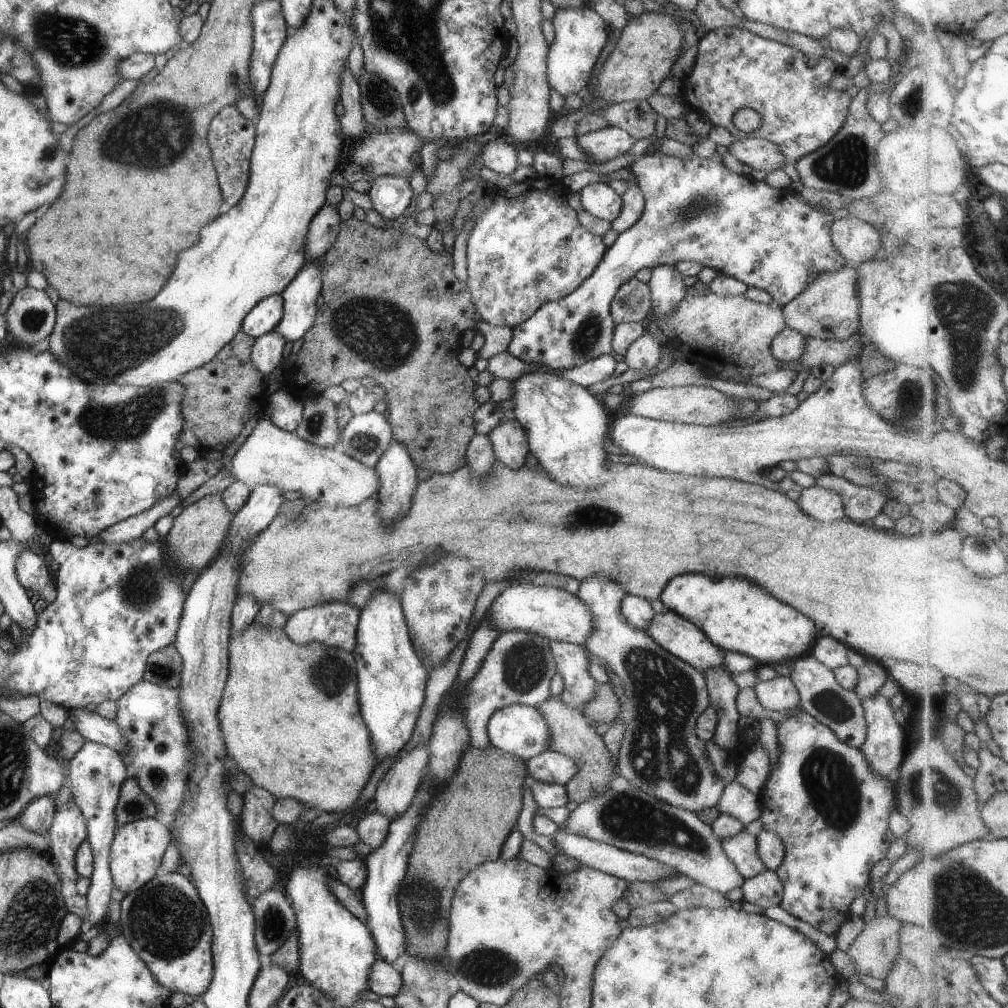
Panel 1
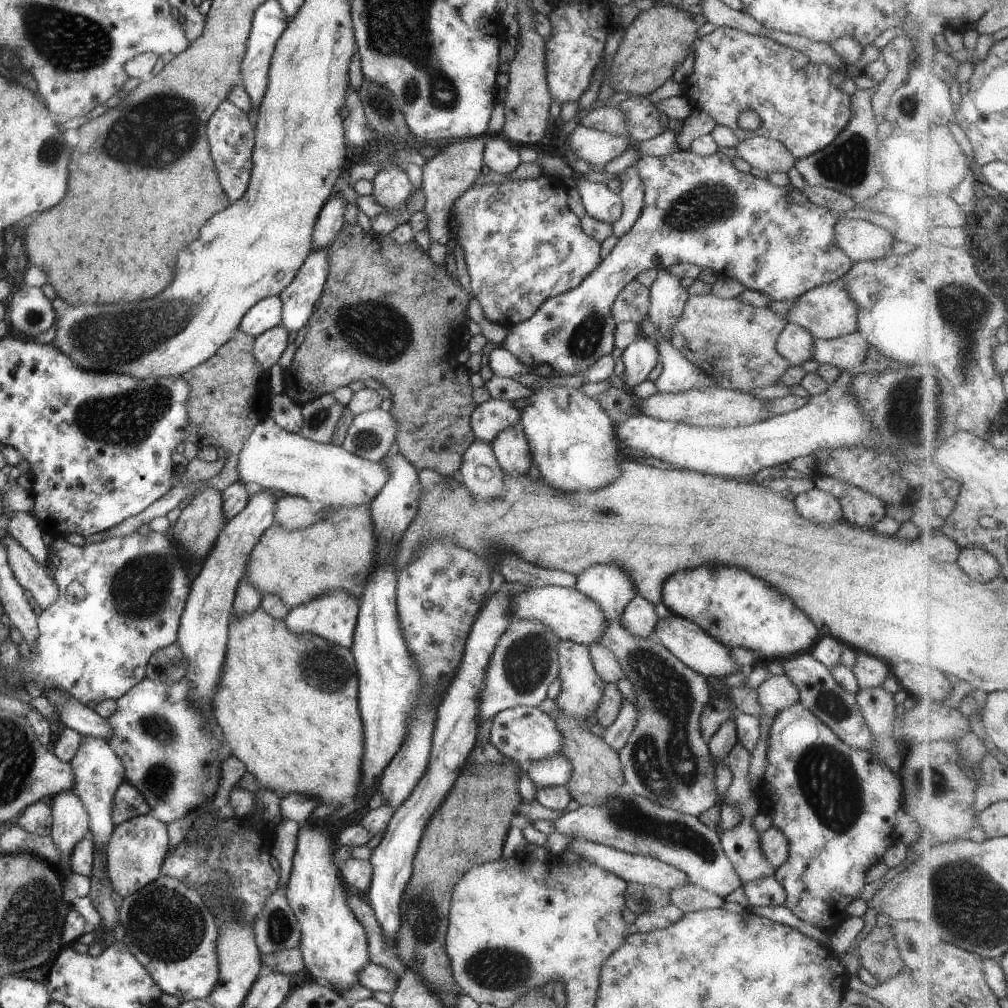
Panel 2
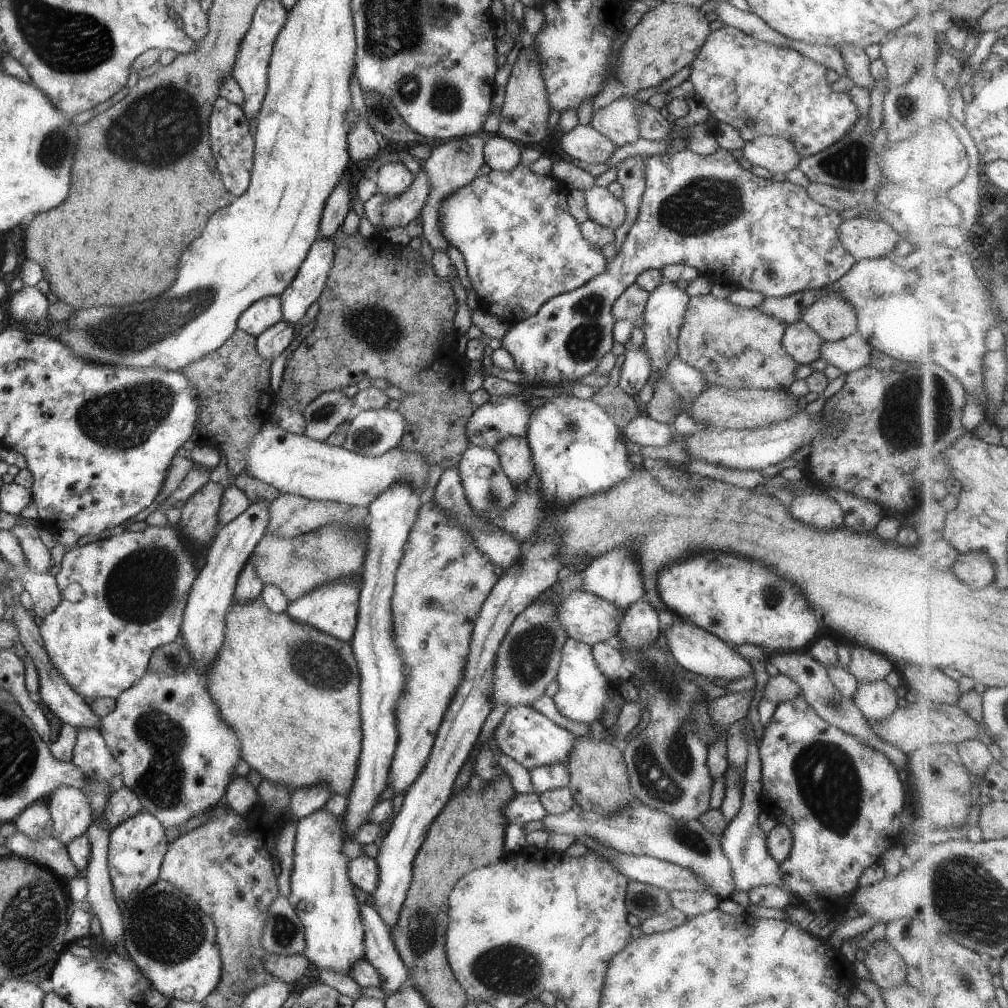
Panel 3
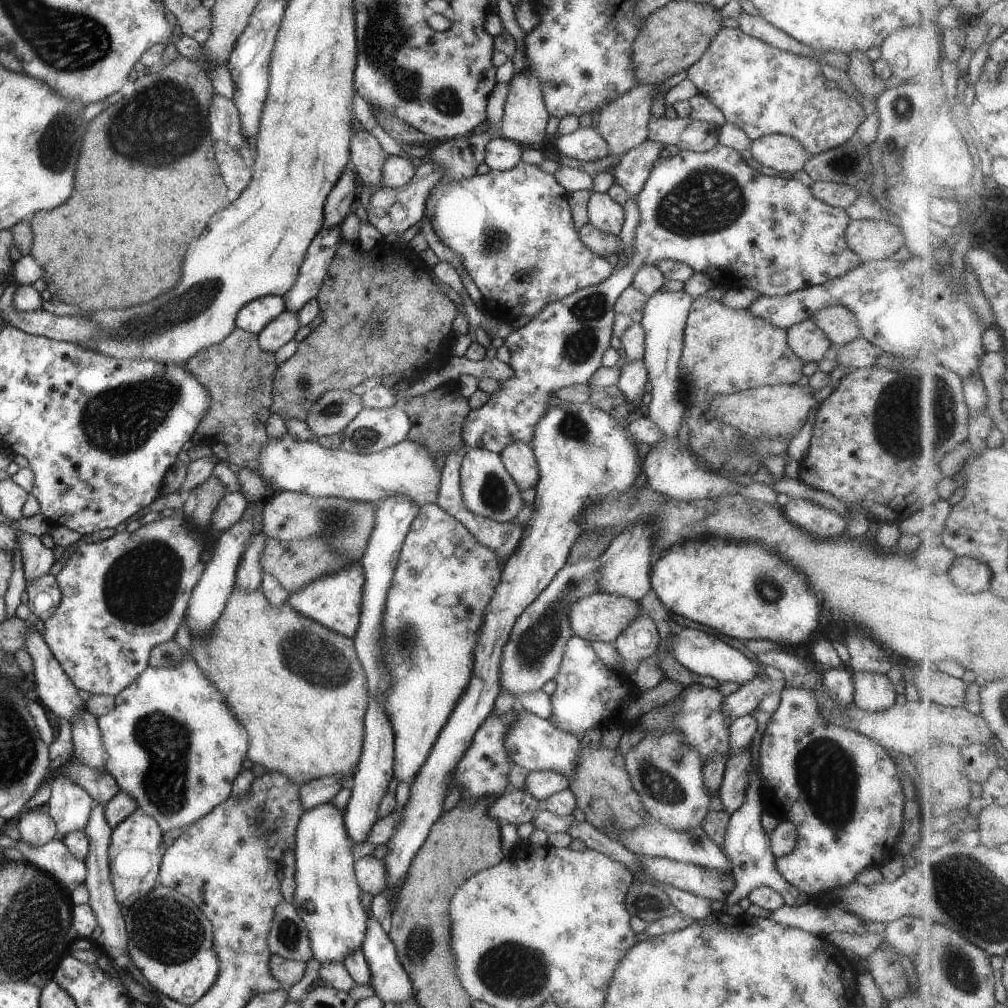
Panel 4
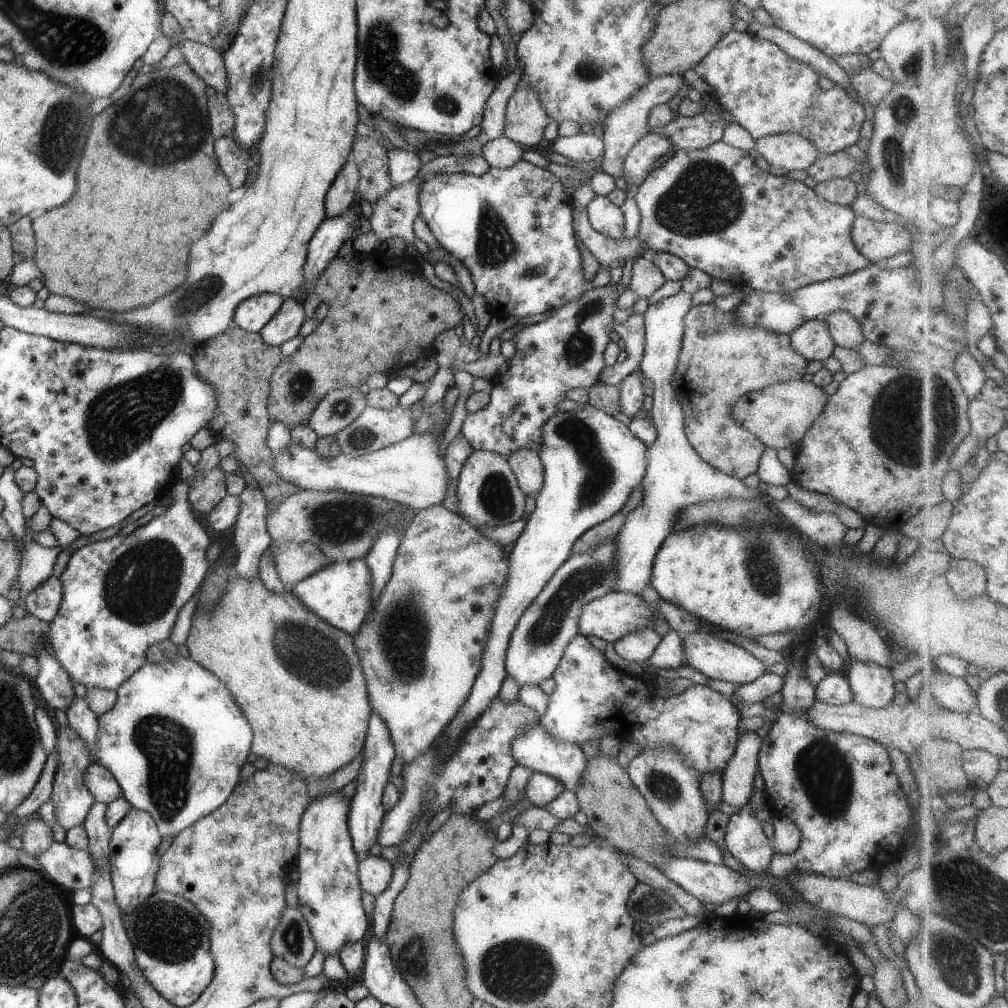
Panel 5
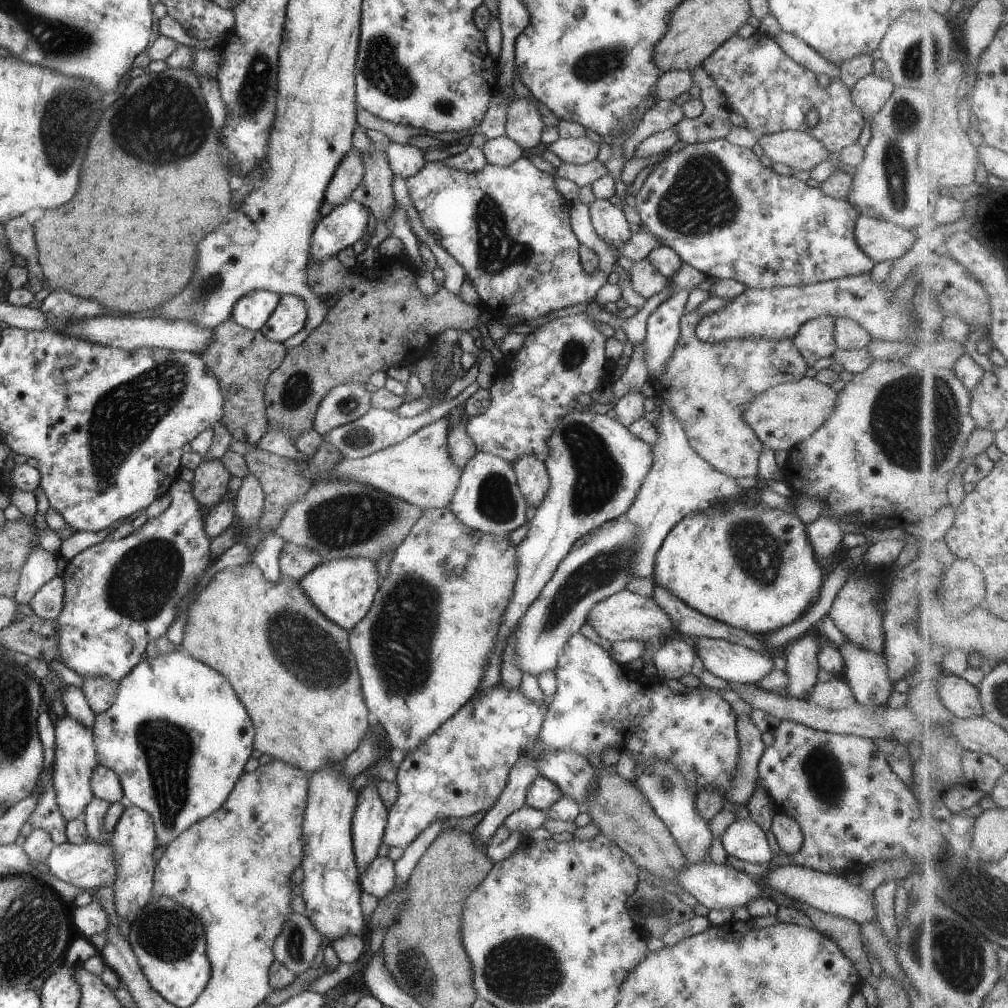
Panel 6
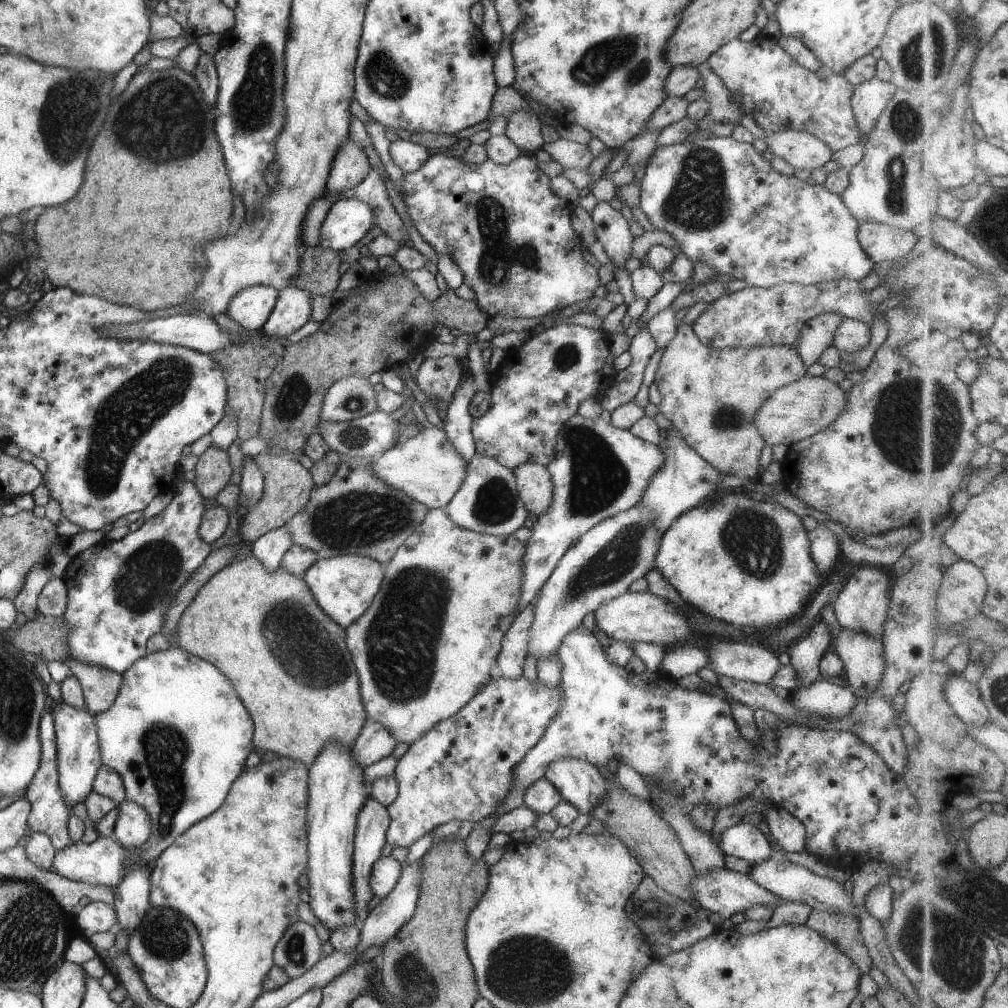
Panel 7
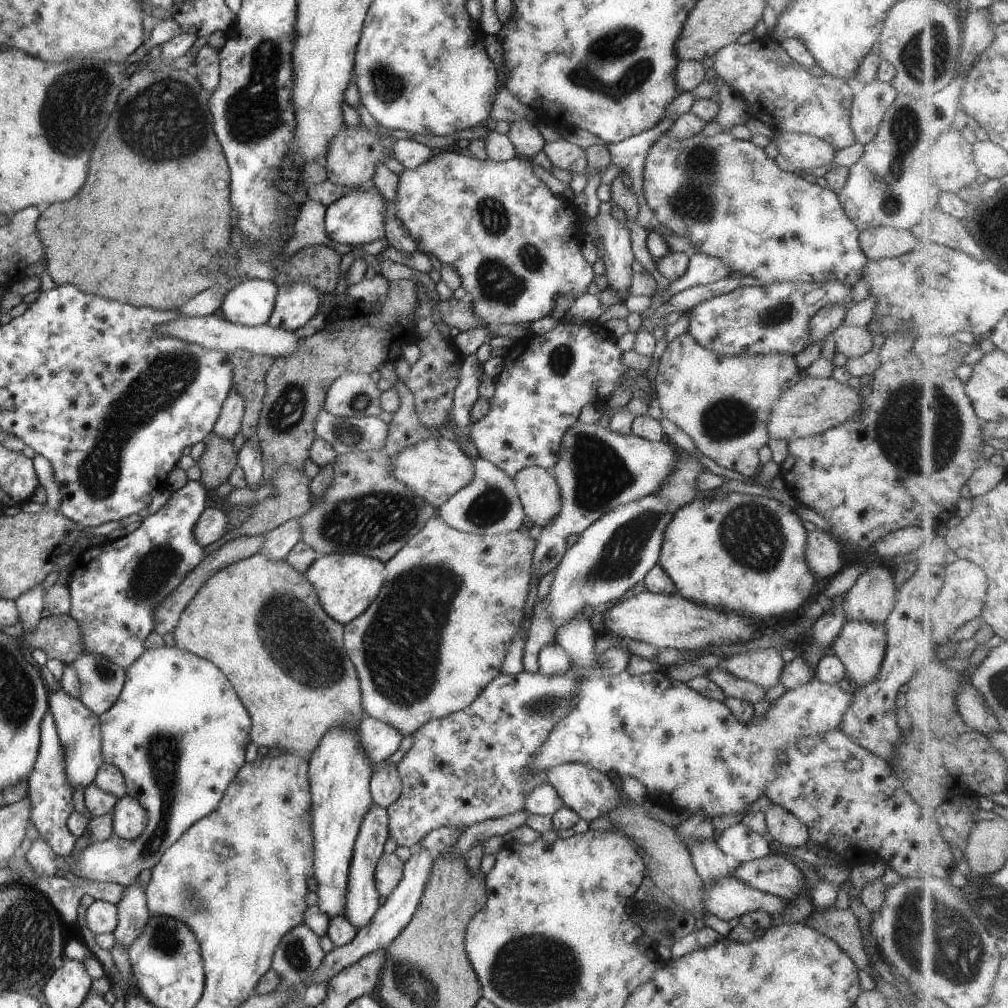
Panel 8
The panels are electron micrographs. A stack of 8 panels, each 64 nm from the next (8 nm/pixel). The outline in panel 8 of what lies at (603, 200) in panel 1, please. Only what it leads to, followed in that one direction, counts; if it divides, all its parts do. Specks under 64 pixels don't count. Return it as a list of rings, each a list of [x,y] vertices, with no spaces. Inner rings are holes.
[[[611,200],[600,202],[594,216],[597,236],[601,240],[602,258],[607,278],[607,289],[624,301],[629,296],[631,261],[634,259],[629,245],[629,232],[624,223],[611,216]]]

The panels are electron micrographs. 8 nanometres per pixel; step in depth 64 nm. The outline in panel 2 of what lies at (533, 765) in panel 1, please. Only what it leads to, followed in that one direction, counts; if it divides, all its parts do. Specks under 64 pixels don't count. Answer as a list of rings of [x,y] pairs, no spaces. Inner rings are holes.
[[[563,755],[543,756],[524,767],[536,788],[563,786],[571,776],[571,762]]]

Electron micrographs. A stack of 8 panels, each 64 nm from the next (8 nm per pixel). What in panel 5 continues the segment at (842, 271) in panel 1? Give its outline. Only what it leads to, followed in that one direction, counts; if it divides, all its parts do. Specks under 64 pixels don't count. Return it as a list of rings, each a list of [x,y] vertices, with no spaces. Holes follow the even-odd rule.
[[[829,312],[822,315],[821,319],[825,320],[825,326],[835,347],[854,349],[865,340],[857,321],[847,312]]]

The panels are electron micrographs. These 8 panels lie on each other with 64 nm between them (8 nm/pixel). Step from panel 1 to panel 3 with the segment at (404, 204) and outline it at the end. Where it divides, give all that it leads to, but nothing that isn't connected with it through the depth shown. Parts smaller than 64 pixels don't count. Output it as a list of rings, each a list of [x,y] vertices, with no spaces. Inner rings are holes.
[[[385,162],[375,172],[376,192],[385,198],[399,196],[407,190],[414,175],[401,162]]]

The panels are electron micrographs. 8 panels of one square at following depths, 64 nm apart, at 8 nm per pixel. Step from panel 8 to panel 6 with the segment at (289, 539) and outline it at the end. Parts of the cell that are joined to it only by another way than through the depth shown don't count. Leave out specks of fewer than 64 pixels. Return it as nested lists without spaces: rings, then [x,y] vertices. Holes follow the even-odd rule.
[[[273,532],[265,534],[265,538],[259,542],[259,546],[250,555],[251,561],[263,574],[263,578],[271,584],[277,584],[280,578],[279,552],[285,546],[285,540],[275,536]]]

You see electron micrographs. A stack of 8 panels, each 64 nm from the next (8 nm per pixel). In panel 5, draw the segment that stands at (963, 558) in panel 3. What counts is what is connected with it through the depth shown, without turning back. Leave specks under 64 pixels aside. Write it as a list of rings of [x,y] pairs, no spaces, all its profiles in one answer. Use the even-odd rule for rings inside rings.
[[[954,558],[949,564],[946,577],[955,596],[961,600],[983,596],[988,592],[987,573],[977,562]]]

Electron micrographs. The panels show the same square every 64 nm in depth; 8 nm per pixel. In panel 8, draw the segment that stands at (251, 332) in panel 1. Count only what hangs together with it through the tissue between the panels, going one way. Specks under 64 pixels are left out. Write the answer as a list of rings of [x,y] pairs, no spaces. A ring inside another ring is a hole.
[[[251,278],[228,290],[219,309],[223,318],[229,322],[257,326],[267,322],[271,316],[276,292],[277,286],[272,280]]]

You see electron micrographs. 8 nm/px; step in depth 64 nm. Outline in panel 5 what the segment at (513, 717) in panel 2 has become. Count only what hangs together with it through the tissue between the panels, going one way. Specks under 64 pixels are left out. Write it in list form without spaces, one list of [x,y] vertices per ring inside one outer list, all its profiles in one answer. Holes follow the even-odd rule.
[[[537,721],[537,724],[523,729],[523,734],[517,736],[517,738],[511,742],[509,752],[511,752],[513,760],[515,760],[519,766],[525,766],[525,768],[529,768],[533,773],[538,772],[545,774],[545,776],[551,776],[551,778],[557,778],[563,785],[563,788],[570,790],[572,793],[579,788],[583,770],[585,770],[585,766],[587,766],[587,762],[580,748],[577,748],[575,744],[571,744],[570,742],[561,742],[561,740],[553,738],[551,734],[547,734],[547,732],[539,726],[539,721]]]

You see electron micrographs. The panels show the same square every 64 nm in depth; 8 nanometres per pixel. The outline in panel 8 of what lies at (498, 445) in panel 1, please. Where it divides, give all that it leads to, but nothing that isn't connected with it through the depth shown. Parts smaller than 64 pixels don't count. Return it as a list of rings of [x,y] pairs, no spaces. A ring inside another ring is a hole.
[[[526,466],[512,476],[529,525],[545,526],[559,510],[559,486],[544,468]]]

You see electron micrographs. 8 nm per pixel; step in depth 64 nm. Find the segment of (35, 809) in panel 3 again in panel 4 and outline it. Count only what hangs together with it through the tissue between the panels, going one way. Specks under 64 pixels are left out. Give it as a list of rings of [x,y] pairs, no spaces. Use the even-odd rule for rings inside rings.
[[[45,809],[28,810],[19,815],[17,830],[19,831],[19,840],[23,844],[37,848],[55,836],[56,830],[53,819]]]

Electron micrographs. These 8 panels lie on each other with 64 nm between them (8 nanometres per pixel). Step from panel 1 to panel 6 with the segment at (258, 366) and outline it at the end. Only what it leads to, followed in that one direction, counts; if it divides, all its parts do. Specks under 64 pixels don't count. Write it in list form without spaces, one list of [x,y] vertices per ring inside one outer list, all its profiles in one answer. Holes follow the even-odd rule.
[[[295,294],[279,295],[279,302],[271,312],[260,332],[269,342],[282,343],[301,330],[306,318],[305,304]]]

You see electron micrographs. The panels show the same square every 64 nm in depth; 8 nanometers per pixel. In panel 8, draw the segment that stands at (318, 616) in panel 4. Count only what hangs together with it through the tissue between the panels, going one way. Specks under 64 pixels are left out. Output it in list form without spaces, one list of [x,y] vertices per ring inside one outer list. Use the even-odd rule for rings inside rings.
[[[323,554],[303,573],[315,588],[321,608],[340,625],[360,615],[377,596],[384,579],[384,563],[361,554]]]

